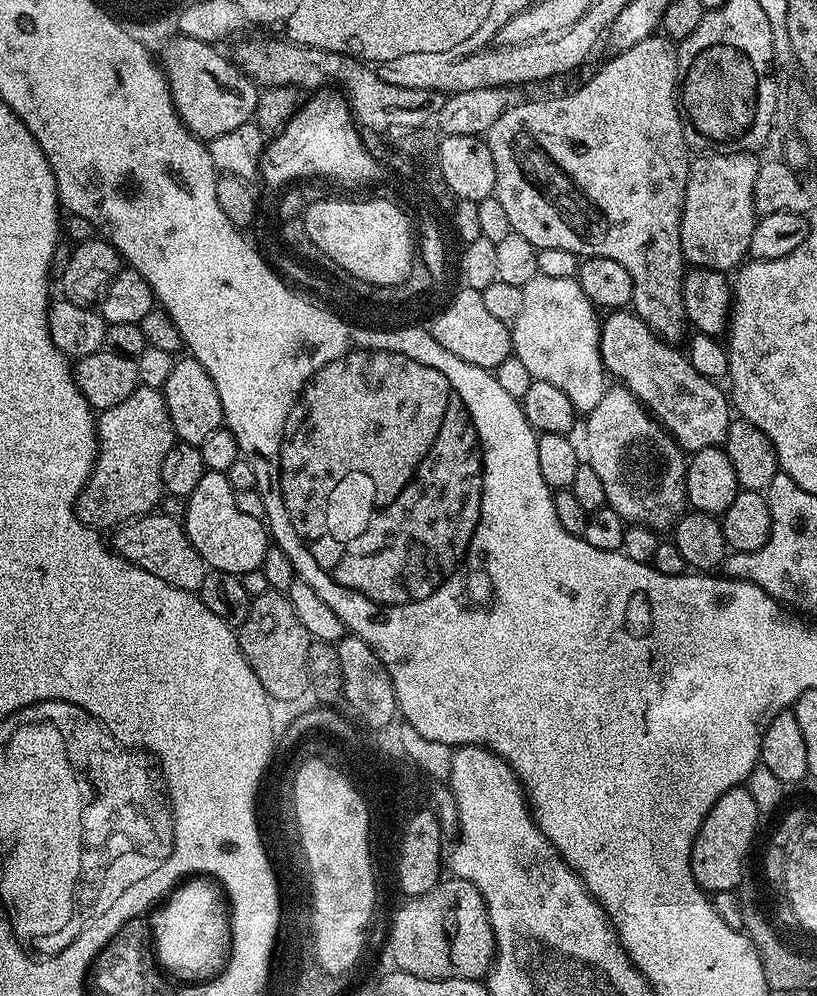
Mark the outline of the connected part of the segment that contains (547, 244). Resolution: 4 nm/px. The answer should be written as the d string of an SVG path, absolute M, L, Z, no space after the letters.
M654 34L650 38L642 38L638 46L630 46L630 50L622 50L609 55L608 61L585 82L581 88L568 92L565 96L552 96L549 100L530 100L526 104L517 102L490 126L486 133L488 149L494 158L494 170L496 171L495 196L506 214L510 218L512 231L522 234L526 242L530 242L538 250L541 248L557 248L558 250L570 250L578 257L587 258L614 258L614 262L622 262L626 270L630 270L630 278L634 278L634 298L631 307L636 315L650 326L655 336L660 337L668 344L679 345L680 339L690 332L686 306L682 302L682 282L686 271L684 251L680 245L680 219L684 209L684 191L688 181L690 167L689 145L684 138L684 122L680 114L677 100L678 73L676 71L677 45L663 34Z

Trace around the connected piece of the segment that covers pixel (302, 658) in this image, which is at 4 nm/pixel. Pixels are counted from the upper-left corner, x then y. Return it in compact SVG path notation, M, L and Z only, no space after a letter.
M275 590L252 597L252 605L246 614L246 622L238 629L240 652L250 662L250 670L258 674L258 682L267 690L273 701L296 700L309 691L306 658L310 654L312 637L306 626L298 622L294 606L290 606L287 595Z

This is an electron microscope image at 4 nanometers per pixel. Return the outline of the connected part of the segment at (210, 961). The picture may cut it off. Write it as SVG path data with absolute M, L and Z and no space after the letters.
M192 878L181 883L164 903L150 922L153 949L161 969L170 976L184 976L186 980L202 980L219 973L230 951L230 914L225 895L219 887L211 879Z

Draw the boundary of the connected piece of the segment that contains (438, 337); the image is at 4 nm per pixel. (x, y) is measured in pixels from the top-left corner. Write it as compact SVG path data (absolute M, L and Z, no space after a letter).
M461 287L459 291L431 319L432 336L437 345L442 346L442 350L450 350L454 358L462 358L462 362L470 362L479 368L494 370L502 362L506 362L508 356L513 355L511 327L498 322L498 318L486 311L486 306L482 303L482 292L465 287Z

